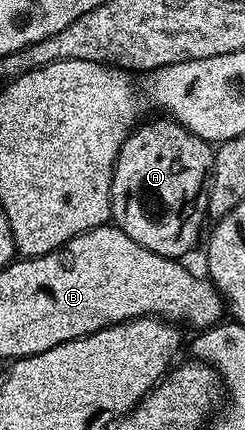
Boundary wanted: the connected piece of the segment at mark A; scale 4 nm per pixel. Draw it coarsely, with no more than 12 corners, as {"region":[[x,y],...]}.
{"region":[[168,116],[134,126],[109,197],[135,244],[184,259],[214,147]]}

